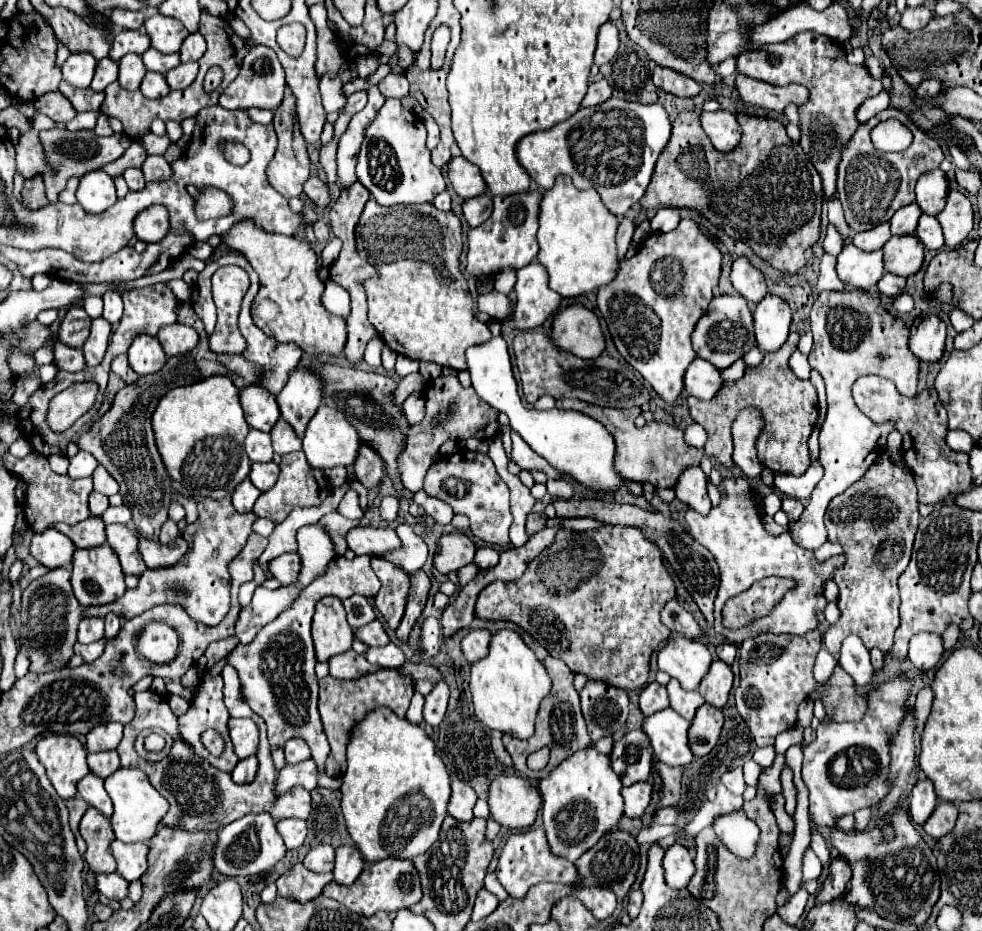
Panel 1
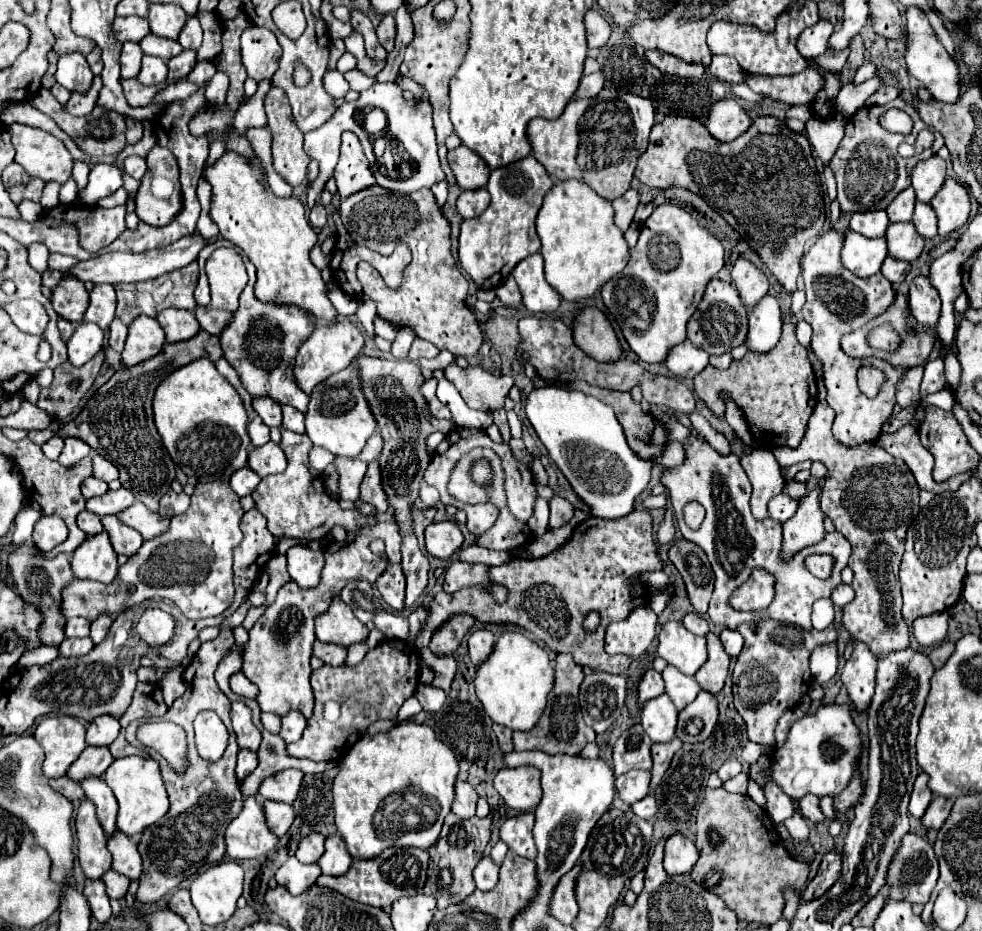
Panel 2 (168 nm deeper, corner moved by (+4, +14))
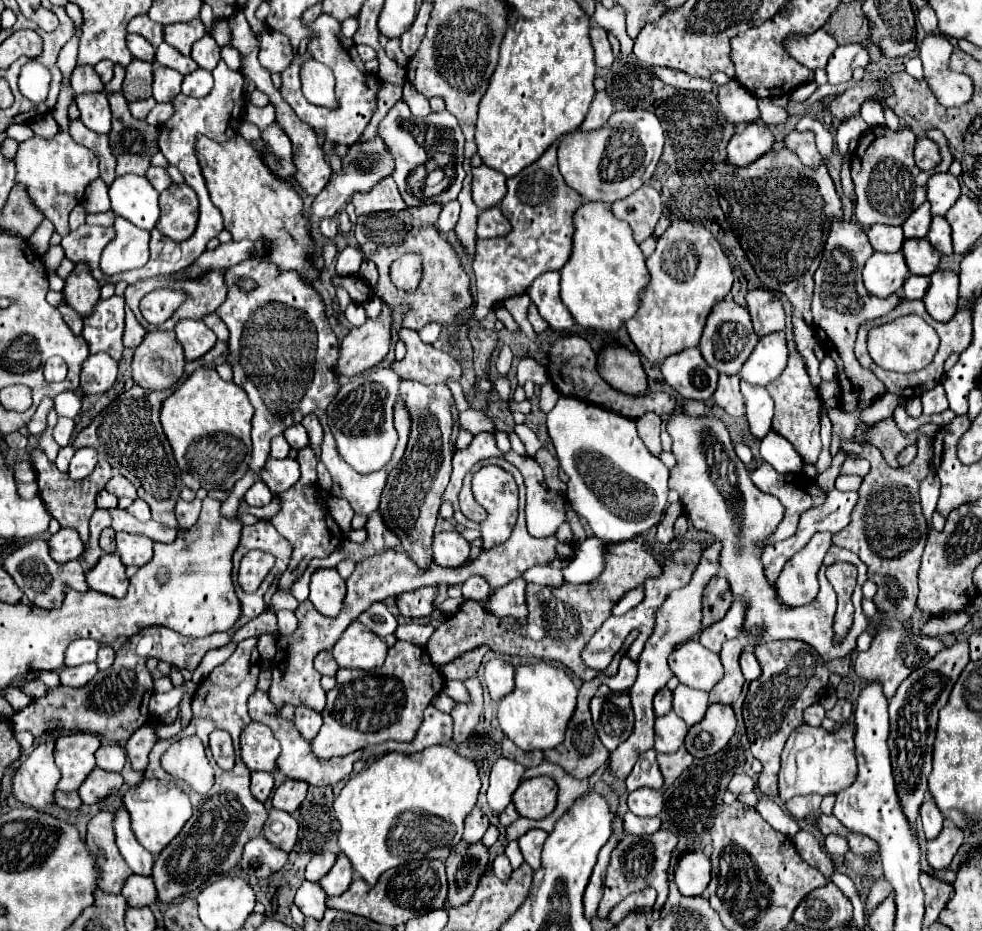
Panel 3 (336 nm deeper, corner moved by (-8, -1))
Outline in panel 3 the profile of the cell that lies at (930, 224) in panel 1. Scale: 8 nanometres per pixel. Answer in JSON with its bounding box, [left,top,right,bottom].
[927,217,953,255]

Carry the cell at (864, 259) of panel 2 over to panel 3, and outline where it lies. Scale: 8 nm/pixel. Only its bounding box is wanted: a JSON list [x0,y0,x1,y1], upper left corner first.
[863,251,909,297]

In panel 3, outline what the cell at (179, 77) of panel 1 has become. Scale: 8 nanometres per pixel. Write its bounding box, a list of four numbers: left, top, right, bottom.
[181,69,213,97]

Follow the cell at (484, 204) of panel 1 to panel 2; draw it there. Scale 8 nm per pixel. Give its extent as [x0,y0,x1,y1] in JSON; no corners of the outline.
[457,188,491,218]

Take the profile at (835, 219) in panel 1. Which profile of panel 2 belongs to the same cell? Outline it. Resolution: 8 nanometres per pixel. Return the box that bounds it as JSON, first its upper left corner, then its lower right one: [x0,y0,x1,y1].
[805,114,845,166]

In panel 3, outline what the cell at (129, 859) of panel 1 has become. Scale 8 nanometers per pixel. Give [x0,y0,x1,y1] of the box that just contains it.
[121,875,157,907]

